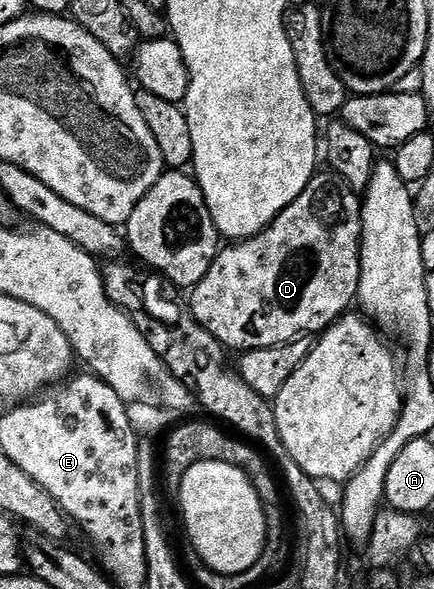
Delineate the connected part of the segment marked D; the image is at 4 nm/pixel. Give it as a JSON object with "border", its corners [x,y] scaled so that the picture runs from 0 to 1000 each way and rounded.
{"border":[[[730,292],[721,295],[714,312],[687,333],[687,340],[671,343],[664,351],[624,377],[624,380],[583,404],[567,404],[546,409],[541,414],[525,414],[498,433],[493,448],[484,448],[484,462],[465,469],[465,475],[440,494],[442,526],[438,520],[440,538],[452,542],[456,552],[463,552],[475,564],[484,564],[535,598],[560,598],[567,594],[601,594],[624,587],[657,587],[661,581],[675,581],[680,574],[700,569],[735,569],[756,559],[767,547],[790,540],[809,513],[823,511],[829,496],[829,402],[834,401],[834,367],[829,353],[834,336],[823,324],[806,319],[806,312],[788,307],[776,295],[763,292]]]}

